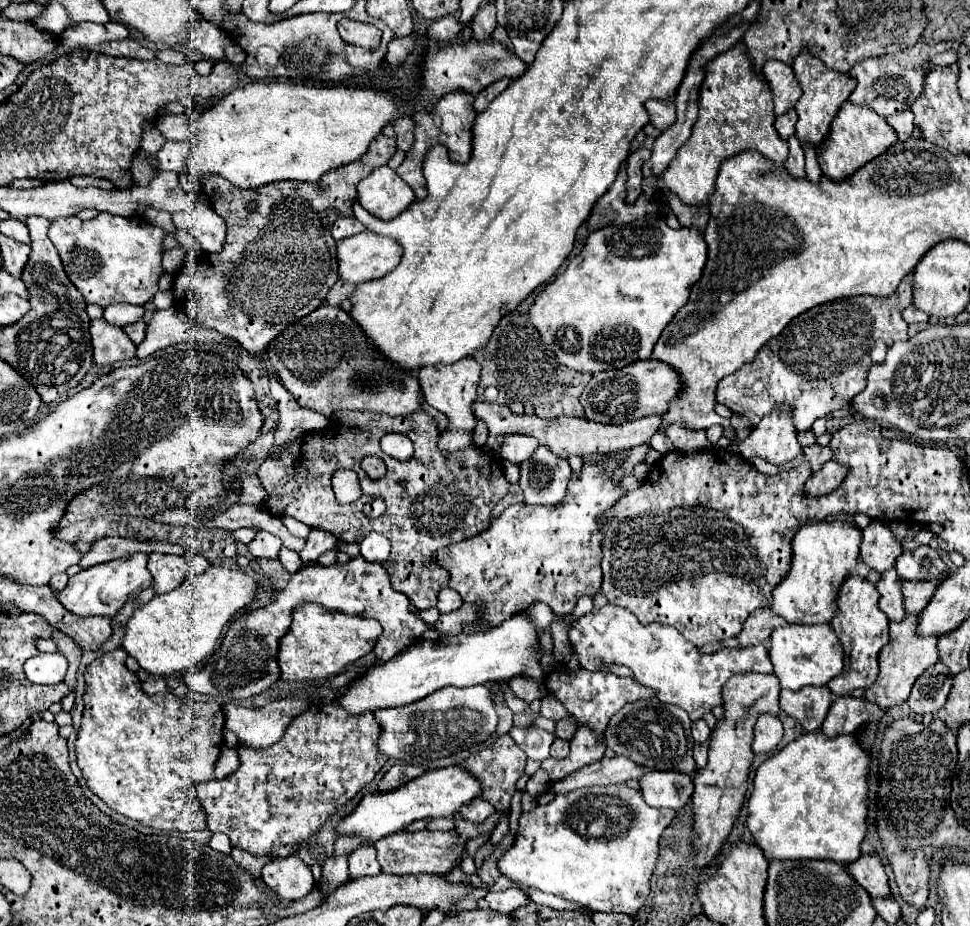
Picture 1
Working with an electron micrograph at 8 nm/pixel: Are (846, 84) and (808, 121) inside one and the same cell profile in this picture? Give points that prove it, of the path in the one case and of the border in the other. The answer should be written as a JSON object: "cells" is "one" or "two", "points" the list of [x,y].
{"cells":"one","points":[[826,100],[811,114]]}

